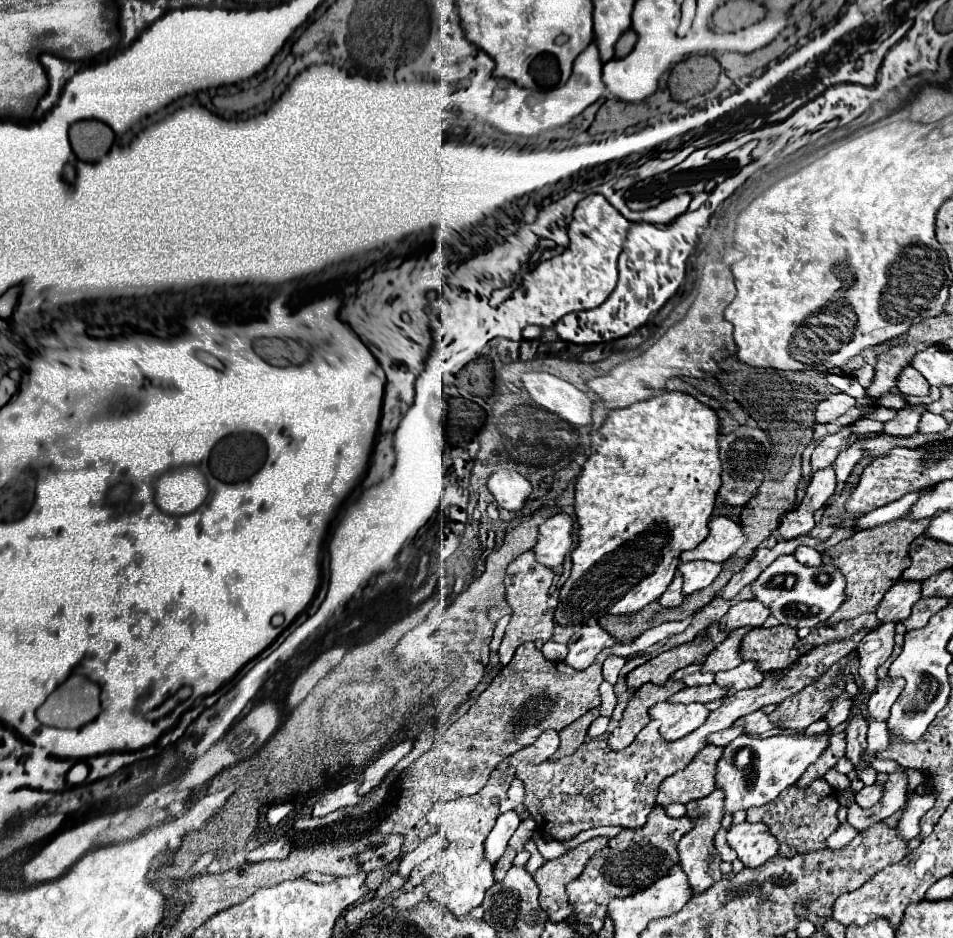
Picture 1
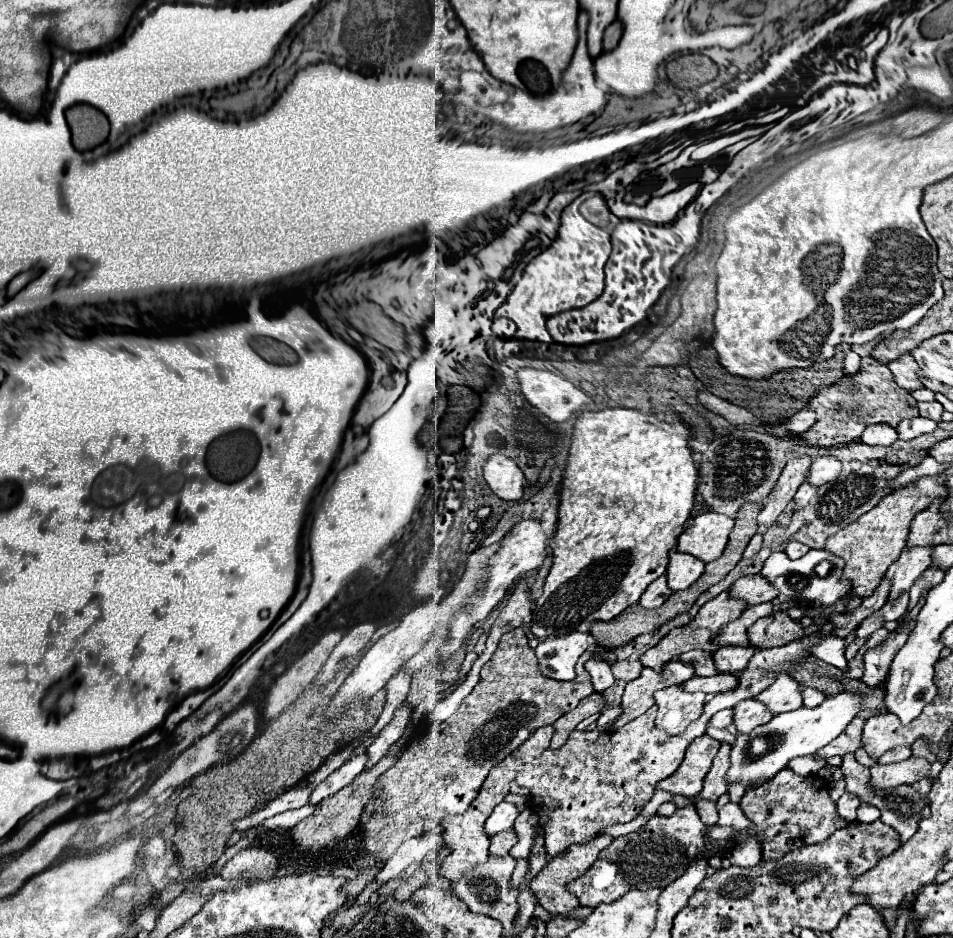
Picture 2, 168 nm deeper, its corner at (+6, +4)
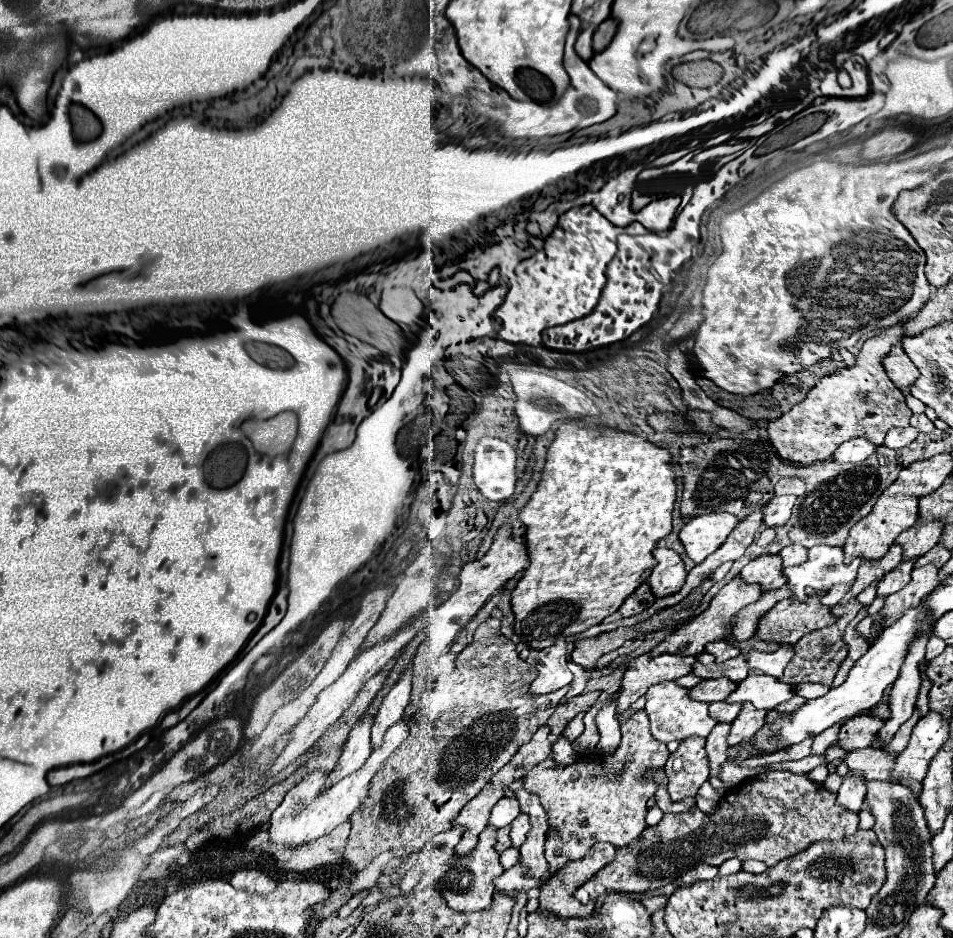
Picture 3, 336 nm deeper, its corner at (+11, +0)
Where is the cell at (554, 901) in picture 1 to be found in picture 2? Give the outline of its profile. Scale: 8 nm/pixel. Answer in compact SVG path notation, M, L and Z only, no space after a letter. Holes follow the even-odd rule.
M600 834L596 836L594 840L586 842L586 844L572 844L572 848L568 848L566 852L562 852L560 856L554 856L530 882L530 890L534 892L534 896L538 898L540 906L550 912L550 914L568 914L570 910L578 908L578 900L576 896L572 896L568 890L566 890L566 884L578 876L584 874L584 870L588 870L594 860L598 858L600 850L604 850L608 844L612 842L612 836L606 836L606 834Z

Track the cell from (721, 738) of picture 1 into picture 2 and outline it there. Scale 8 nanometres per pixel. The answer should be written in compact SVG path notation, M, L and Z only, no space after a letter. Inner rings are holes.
M728 708L728 710L724 710L724 712L718 712L716 716L712 716L710 724L712 724L714 728L720 728L720 730L726 730L726 728L728 728L728 726L732 724L732 710Z

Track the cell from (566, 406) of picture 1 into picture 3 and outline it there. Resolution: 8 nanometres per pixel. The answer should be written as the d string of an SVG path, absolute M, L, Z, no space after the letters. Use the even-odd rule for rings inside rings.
M513 370L509 372L509 376L511 376L513 392L517 396L515 414L519 418L519 430L527 436L543 436L555 422L579 420L579 418L589 418L599 414L597 406L585 392L557 378L539 372L529 372L529 370Z

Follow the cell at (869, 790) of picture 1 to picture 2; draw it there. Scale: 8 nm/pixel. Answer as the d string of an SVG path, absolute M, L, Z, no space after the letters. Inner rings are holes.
M910 758L900 764L876 764L870 768L870 788L888 790L900 784L912 784L920 778L926 778L930 764L922 758Z

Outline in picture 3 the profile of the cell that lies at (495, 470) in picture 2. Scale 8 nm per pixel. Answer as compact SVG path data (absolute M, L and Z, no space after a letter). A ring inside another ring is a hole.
M493 436L481 438L475 448L473 480L479 492L493 502L503 502L515 492L515 448Z

